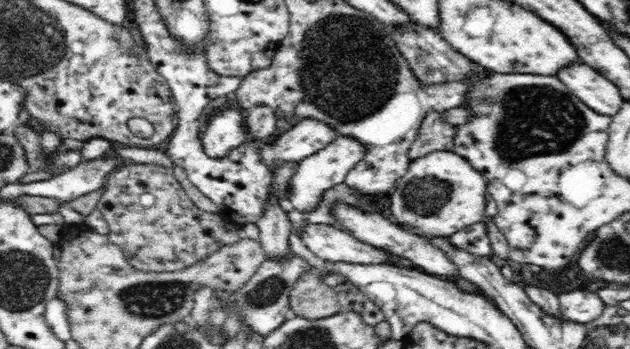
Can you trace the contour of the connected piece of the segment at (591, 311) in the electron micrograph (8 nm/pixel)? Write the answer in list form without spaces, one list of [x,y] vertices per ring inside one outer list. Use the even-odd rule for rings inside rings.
[[[585,288],[557,293],[557,296],[563,317],[577,324],[585,324],[598,319],[607,306],[596,291],[589,291]]]

